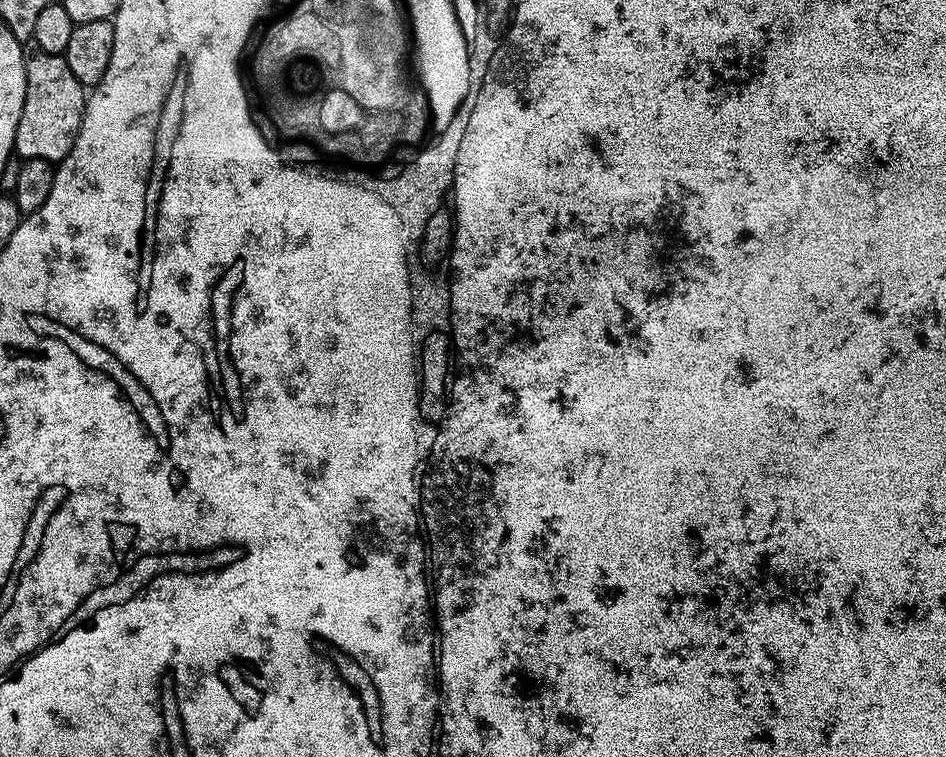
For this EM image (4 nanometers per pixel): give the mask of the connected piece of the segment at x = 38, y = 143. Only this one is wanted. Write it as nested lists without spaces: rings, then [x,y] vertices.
[[[40,52],[26,60],[26,102],[22,106],[22,118],[18,118],[15,155],[21,161],[42,158],[59,162],[70,154],[74,138],[82,126],[86,103],[85,85],[74,78],[70,66],[66,66],[63,54]]]

